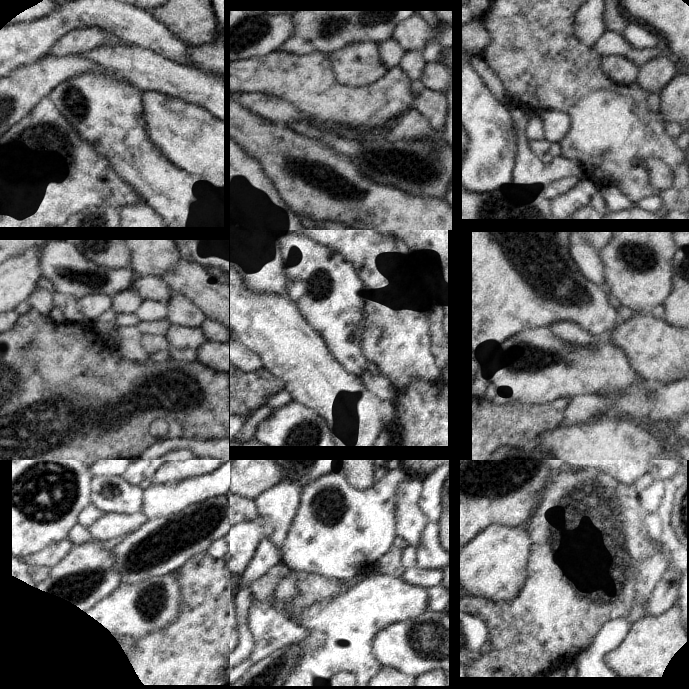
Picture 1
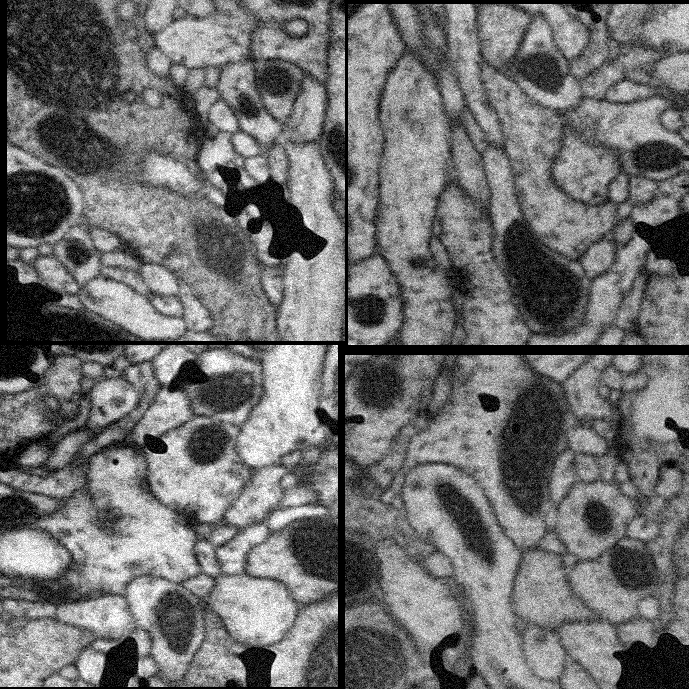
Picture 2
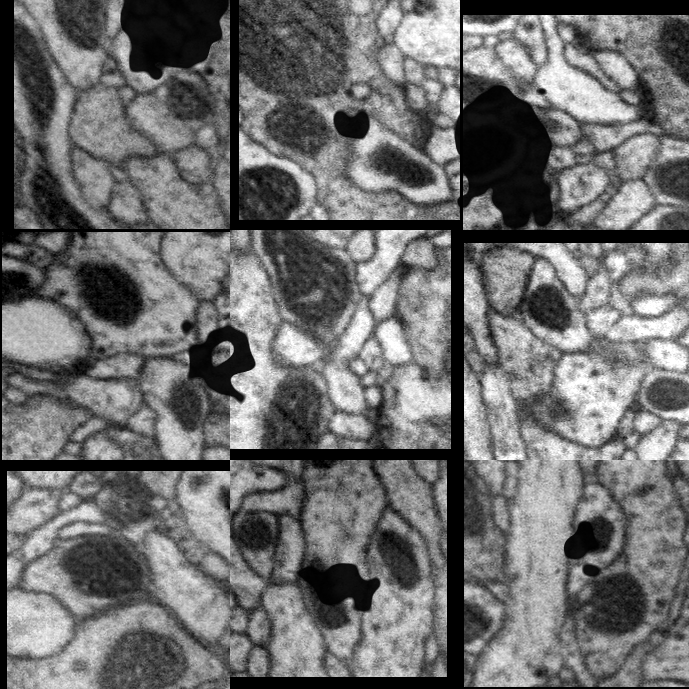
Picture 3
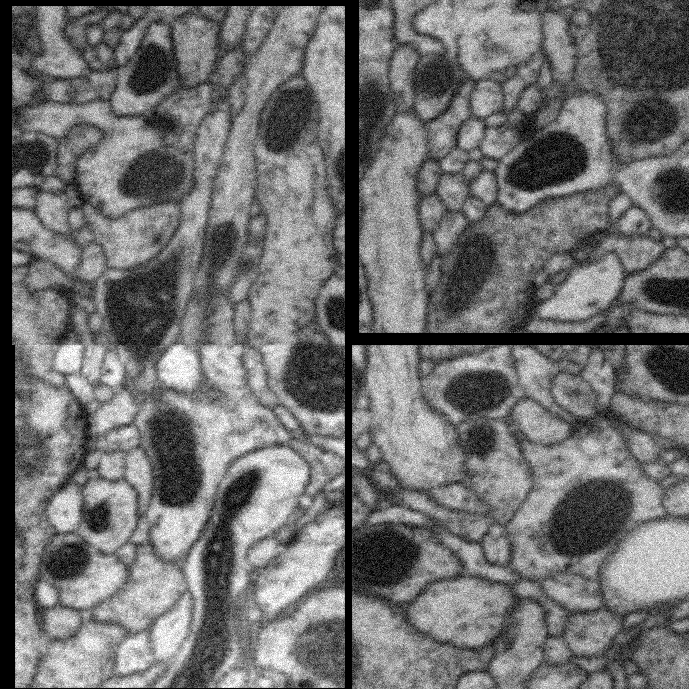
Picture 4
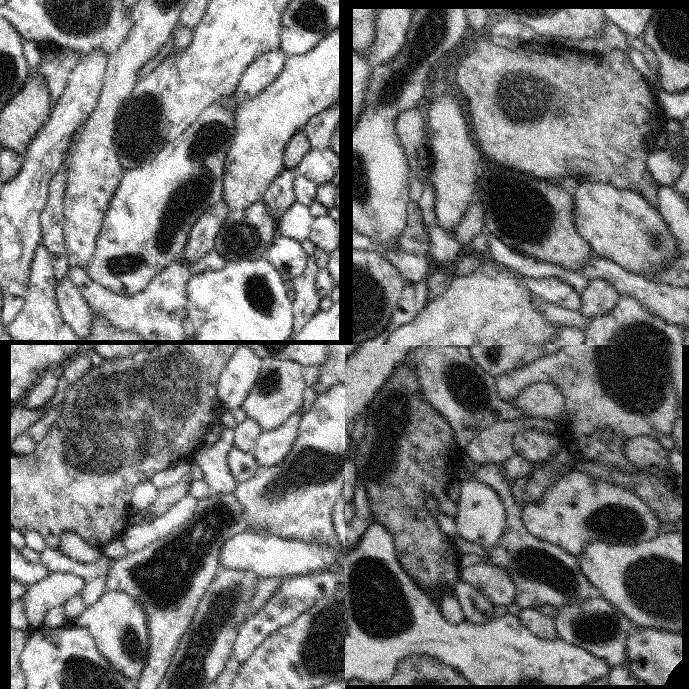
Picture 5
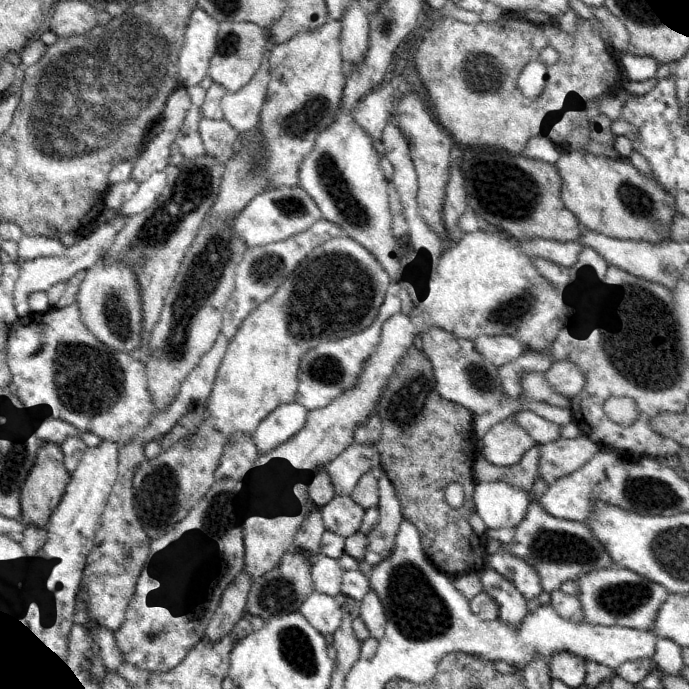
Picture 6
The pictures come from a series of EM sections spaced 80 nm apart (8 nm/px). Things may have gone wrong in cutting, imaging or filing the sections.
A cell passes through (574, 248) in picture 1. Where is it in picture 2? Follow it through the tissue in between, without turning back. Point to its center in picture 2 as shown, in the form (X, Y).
(563, 474)

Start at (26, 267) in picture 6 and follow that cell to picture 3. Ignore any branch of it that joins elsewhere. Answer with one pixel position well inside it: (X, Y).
(654, 448)

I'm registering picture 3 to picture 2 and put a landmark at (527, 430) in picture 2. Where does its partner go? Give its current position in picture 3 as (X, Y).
(289, 409)

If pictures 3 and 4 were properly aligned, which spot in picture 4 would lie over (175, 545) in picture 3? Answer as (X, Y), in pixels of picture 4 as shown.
(304, 531)

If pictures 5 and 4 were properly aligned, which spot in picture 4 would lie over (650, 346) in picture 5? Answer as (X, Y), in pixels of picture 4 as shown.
(595, 539)

